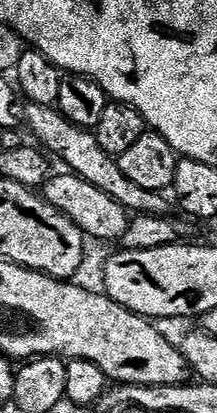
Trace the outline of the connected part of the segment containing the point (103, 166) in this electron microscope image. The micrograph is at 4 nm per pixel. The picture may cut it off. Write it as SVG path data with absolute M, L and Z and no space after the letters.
M30 104L24 110L23 117L27 125L29 121L30 130L28 129L28 132L30 134L32 134L31 132L37 133L38 139L42 142L37 141L53 157L54 155L57 156L65 164L62 166L66 170L76 173L77 176L83 179L87 179L87 183L99 187L99 191L107 191L107 195L111 195L111 199L115 199L124 209L129 210L130 214L159 213L165 215L170 212L169 201L165 198L168 196L164 192L152 193L147 191L143 187L131 183L131 179L127 179L127 175L123 175L123 171L119 171L117 158L111 156L107 151L103 151L103 147L99 147L99 139L96 132L71 123L62 115L60 109L51 105Z

